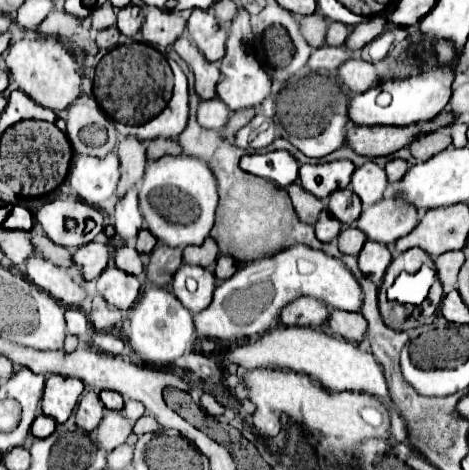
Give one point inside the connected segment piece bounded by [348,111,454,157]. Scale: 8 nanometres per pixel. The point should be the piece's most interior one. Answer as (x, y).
(369, 141)

